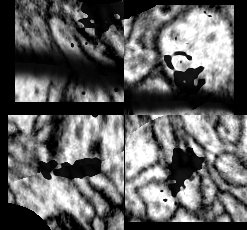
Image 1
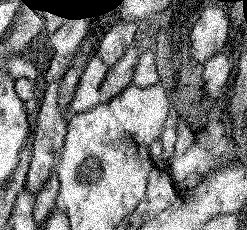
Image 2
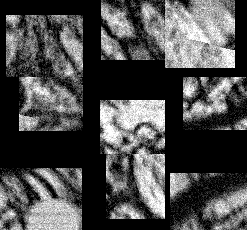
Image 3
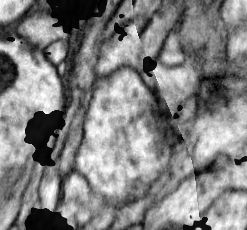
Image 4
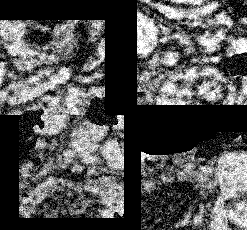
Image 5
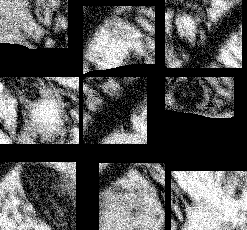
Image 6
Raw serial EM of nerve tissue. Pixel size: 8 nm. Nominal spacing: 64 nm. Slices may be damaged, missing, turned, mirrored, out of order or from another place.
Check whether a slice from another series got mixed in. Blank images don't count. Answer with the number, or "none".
5

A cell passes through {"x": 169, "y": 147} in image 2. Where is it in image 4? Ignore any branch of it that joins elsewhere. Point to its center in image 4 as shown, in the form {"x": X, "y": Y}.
{"x": 187, "y": 109}

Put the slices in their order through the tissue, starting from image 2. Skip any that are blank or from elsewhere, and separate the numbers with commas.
2, 6, 4, 1, 3

